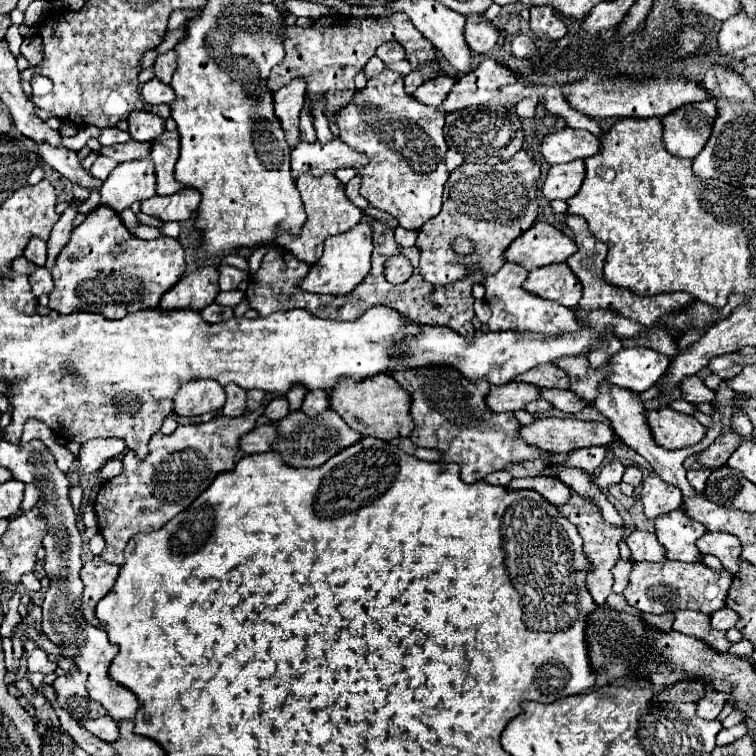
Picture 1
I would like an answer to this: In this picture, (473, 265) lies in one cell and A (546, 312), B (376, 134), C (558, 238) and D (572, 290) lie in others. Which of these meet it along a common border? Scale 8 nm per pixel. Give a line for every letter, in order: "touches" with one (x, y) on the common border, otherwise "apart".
A: touches (494, 273)
B: touches (441, 203)
C: touches (514, 240)
D: apart

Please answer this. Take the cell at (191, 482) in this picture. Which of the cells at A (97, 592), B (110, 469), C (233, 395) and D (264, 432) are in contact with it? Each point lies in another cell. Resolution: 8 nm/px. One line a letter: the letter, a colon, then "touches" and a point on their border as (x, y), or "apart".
A: touches (109, 562)
B: touches (117, 474)
C: touches (232, 416)
D: touches (244, 434)

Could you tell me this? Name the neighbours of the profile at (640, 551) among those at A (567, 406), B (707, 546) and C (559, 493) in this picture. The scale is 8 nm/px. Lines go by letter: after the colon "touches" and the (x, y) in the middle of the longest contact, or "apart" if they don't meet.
A: apart
B: apart
C: apart

